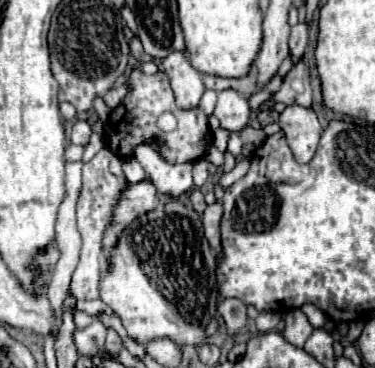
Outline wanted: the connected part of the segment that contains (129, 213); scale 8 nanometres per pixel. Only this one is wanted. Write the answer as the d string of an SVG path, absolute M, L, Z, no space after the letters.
M144 181L144 183L130 185L122 193L120 205L116 207L116 213L114 213L114 223L116 225L110 225L106 229L106 235L104 235L104 257L108 257L110 247L116 245L120 231L130 221L134 221L138 215L152 211L156 207L156 203L158 203L158 191L152 185L152 181Z

